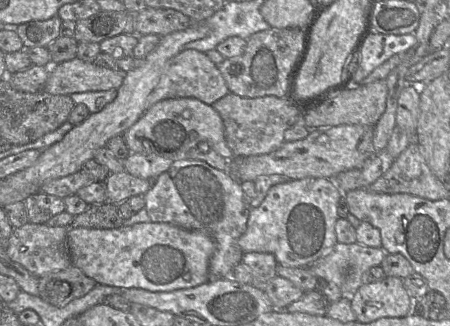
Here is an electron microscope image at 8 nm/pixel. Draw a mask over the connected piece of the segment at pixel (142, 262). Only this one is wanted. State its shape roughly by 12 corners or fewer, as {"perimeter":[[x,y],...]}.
{"perimeter":[[167,223],[70,227],[97,284],[170,292],[209,281],[206,233]]}

